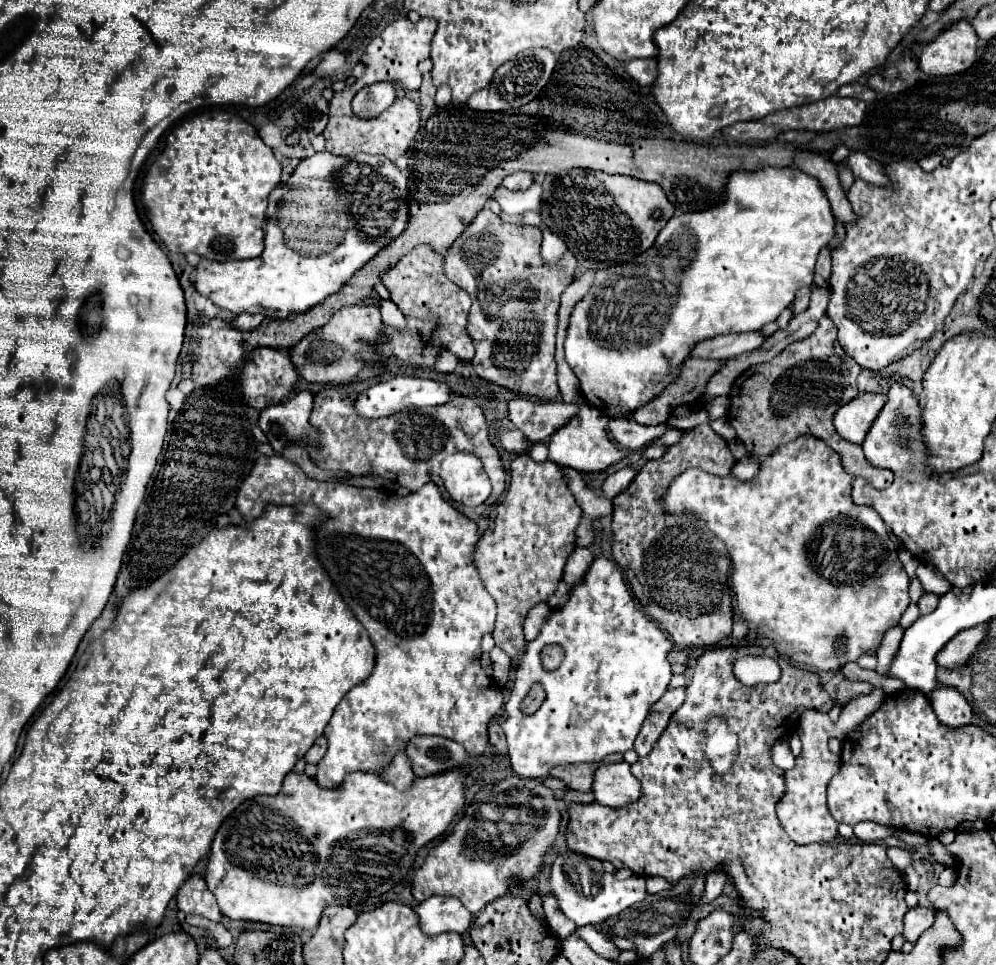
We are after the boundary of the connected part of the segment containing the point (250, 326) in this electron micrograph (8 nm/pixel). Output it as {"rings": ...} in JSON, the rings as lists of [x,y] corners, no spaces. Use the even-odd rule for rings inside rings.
{"rings":[[[243,314],[243,316],[233,318],[233,324],[235,324],[239,330],[249,332],[249,330],[255,330],[255,328],[263,322],[263,318],[265,318],[265,316],[261,316],[261,314]]]}

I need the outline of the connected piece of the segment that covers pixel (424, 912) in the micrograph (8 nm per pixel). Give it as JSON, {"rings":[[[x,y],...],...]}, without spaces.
{"rings":[[[431,896],[415,908],[423,932],[429,936],[443,932],[467,932],[473,920],[473,914],[457,898]]]}

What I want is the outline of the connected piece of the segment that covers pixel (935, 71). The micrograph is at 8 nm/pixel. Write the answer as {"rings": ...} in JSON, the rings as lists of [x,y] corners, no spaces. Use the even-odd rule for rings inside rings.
{"rings":[[[959,20],[923,46],[919,68],[929,76],[953,76],[969,70],[975,60],[977,32],[967,20]]]}

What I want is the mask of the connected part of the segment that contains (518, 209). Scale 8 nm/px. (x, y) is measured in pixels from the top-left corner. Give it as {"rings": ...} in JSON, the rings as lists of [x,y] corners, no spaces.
{"rings":[[[533,184],[525,192],[511,192],[499,186],[493,194],[497,204],[507,214],[523,214],[523,212],[539,212],[541,208],[541,184]]]}

